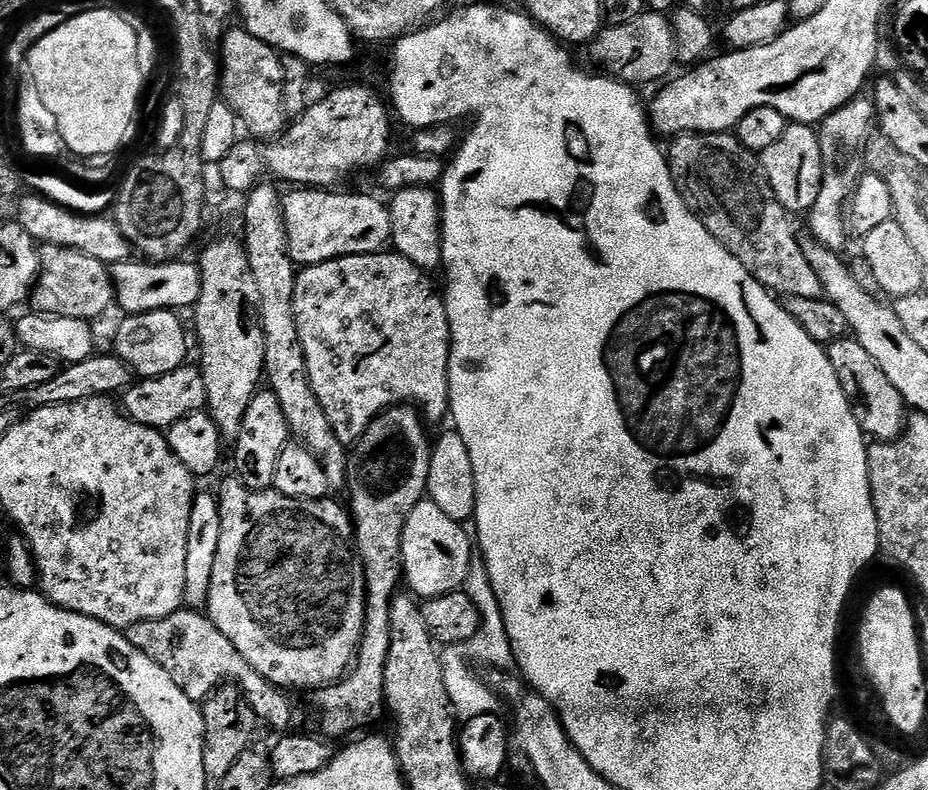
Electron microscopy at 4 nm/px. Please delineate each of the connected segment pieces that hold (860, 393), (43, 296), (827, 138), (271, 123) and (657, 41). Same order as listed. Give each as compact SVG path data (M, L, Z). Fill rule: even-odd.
M855 338L835 340L833 344L827 345L826 351L830 358L830 366L834 366L834 374L838 374L838 382L850 402L854 418L865 437L876 442L896 440L904 431L906 405L902 394L894 390L890 378L882 374L878 362L870 358L870 354Z
M53 244L43 245L39 254L40 275L30 293L31 311L96 322L108 307L113 307L114 293L109 265L98 262L98 258L86 258L86 254L78 250L59 248Z
M857 98L832 112L818 125L820 149L822 150L822 188L818 190L818 200L812 211L807 213L808 228L812 231L811 239L826 248L840 250L844 239L849 239L846 227L846 209L851 201L852 192L858 186L861 176L866 171L864 146L874 132L874 109L868 98Z
M237 26L237 28L229 27L219 41L218 47L220 47L220 50L218 48L218 60L224 67L220 77L221 101L230 106L232 112L237 117L237 121L243 127L244 125L246 126L249 131L247 133L251 137L258 140L275 139L284 131L288 124L288 118L285 118L283 108L286 104L284 83L288 76L287 73L284 73L281 55L275 48L262 43L258 38L254 38L254 34L250 34L247 28L243 26Z
M646 10L634 22L625 24L614 24L601 27L600 33L587 45L586 51L592 55L596 64L601 64L603 71L611 76L613 80L629 86L641 86L640 84L652 84L655 80L663 81L669 75L672 64L677 63L676 43L672 34L672 24L667 15L651 10Z

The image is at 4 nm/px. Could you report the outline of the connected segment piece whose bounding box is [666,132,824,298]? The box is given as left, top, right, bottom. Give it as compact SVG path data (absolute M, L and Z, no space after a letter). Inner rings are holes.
M685 132L684 135L675 137L667 145L668 168L680 192L680 197L686 202L686 206L746 266L746 270L763 284L769 292L779 294L787 298L821 298L824 296L824 287L814 274L814 266L806 258L801 241L796 241L796 232L788 224L780 224L780 216L785 215L783 206L778 202L774 190L768 185L768 179L764 176L764 170L760 166L757 153L751 152L734 134L726 132Z

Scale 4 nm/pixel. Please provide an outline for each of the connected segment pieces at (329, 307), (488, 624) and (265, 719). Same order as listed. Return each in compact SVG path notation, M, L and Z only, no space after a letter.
M395 250L371 252L369 256L339 256L336 260L327 260L321 264L310 264L296 272L296 285L293 292L294 322L297 324L298 338L305 352L308 365L309 386L329 419L334 434L345 446L351 446L360 439L360 435L370 426L375 416L393 406L404 406L411 402L422 413L425 421L440 420L449 415L448 406L448 354L450 351L450 326L448 325L448 305L445 297L436 293L436 288L427 280L425 269L401 256Z
M473 555L463 591L468 593L474 606L478 606L480 625L474 633L474 638L461 644L449 644L443 649L442 663L446 694L457 713L468 712L469 717L481 716L487 712L496 714L501 711L500 700L496 697L495 690L472 669L472 664L485 664L488 668L504 668L507 664L511 665L513 663L512 643L506 634L506 622L502 618L500 603L494 594L494 586L488 577L488 567L484 564L483 555Z
M181 610L175 612L174 614L170 614L166 618L154 618L150 622L134 622L134 626L130 626L129 628L125 629L125 636L127 640L130 642L131 645L140 652L146 654L148 658L150 658L156 665L162 666L164 670L166 670L167 674L170 675L170 678L174 679L175 685L182 690L182 694L186 694L189 698L197 702L203 702L208 699L209 696L212 695L213 692L216 691L217 688L221 687L225 682L231 682L236 685L237 688L240 689L243 697L245 700L248 701L248 707L251 708L253 717L257 721L260 720L264 724L269 724L272 728L284 728L280 730L288 730L288 728L292 724L292 704L288 701L289 693L285 691L285 689L277 688L275 684L272 684L268 680L262 679L257 672L247 664L246 661L242 658L242 654L238 654L238 650L234 650L234 646L230 642L230 638L226 638L226 634L222 634L222 630L218 630L218 626L214 626L214 622L209 620L207 615L203 611L200 610Z

